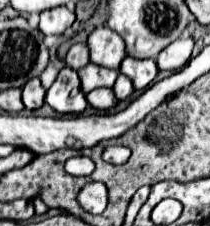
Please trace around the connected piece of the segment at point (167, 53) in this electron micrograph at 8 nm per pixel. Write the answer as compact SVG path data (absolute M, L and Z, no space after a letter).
M183 36L177 38L177 42L171 42L157 58L157 66L159 70L177 70L181 66L185 66L191 58L191 50L193 50L193 38Z

